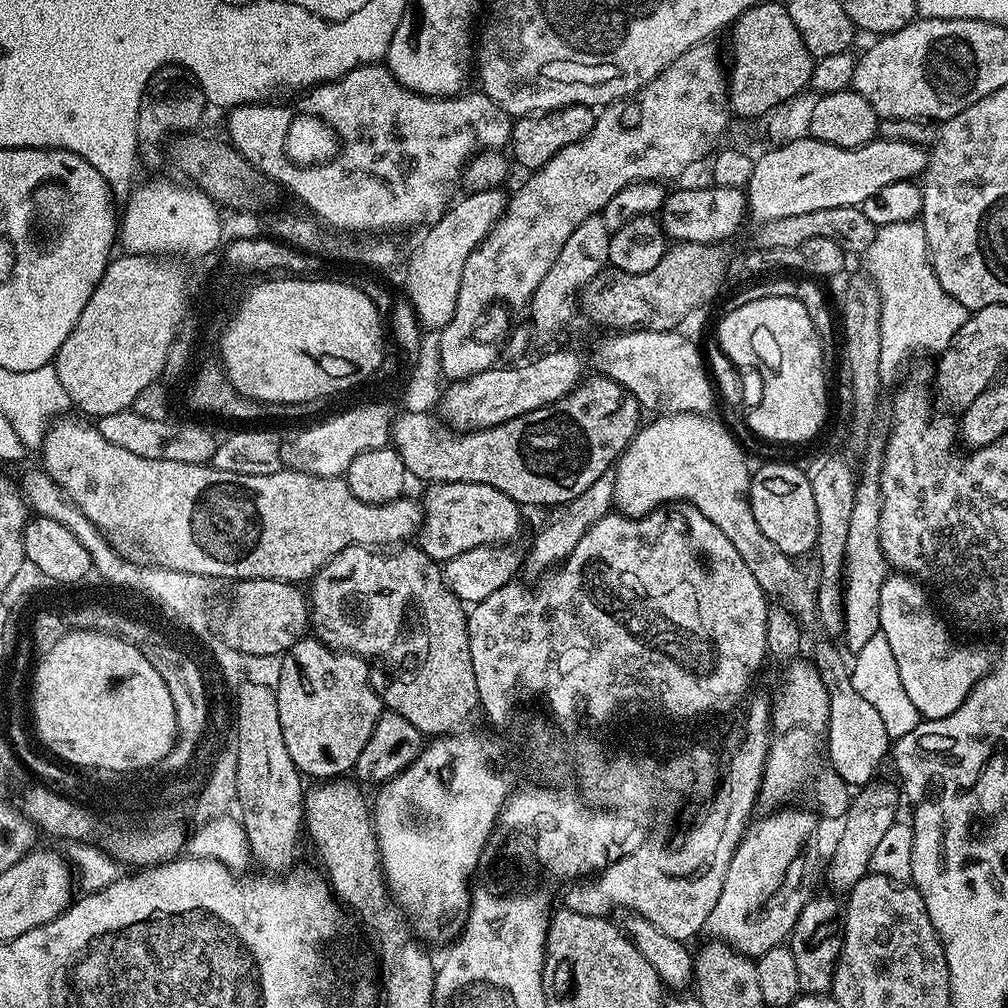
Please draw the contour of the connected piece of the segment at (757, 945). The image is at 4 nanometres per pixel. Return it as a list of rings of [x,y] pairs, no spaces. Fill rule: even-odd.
[[[781,807],[767,813],[765,820],[757,819],[745,833],[740,845],[736,848],[734,858],[730,862],[730,870],[726,870],[726,883],[722,886],[722,895],[714,910],[710,910],[707,931],[715,939],[731,944],[745,956],[760,957],[772,947],[783,945],[791,937],[792,927],[798,922],[804,905],[813,895],[812,864],[808,861],[808,843],[816,832],[815,811],[807,812],[804,808]]]

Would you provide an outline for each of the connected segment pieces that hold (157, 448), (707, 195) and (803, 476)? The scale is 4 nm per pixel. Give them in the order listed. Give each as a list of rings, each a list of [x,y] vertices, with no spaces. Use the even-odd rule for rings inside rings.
[[[129,410],[118,414],[106,414],[95,421],[95,426],[114,446],[138,454],[138,458],[154,458],[170,462],[190,462],[191,464],[208,464],[216,452],[217,437],[212,437],[200,424],[172,424],[171,419],[154,421],[142,418],[141,414]]]
[[[684,188],[681,192],[669,191],[664,198],[658,219],[667,239],[682,244],[720,244],[728,240],[746,220],[746,196],[738,188]]]
[[[764,464],[760,469],[753,471],[748,486],[748,501],[754,514],[754,522],[758,522],[758,530],[782,550],[789,558],[801,558],[813,551],[818,538],[818,510],[814,506],[814,490],[809,473],[795,468],[792,464]]]

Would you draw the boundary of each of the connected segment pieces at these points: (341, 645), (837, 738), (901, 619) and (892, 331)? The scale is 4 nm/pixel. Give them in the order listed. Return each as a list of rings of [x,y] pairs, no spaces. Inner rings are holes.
[[[352,544],[346,550],[333,558],[328,564],[325,564],[310,581],[310,587],[306,595],[310,605],[310,624],[314,629],[315,635],[323,644],[330,648],[342,652],[353,652],[355,656],[361,656],[364,660],[371,662],[373,665],[380,664],[382,671],[388,675],[388,681],[382,684],[382,704],[389,712],[402,714],[410,726],[414,726],[423,732],[425,737],[435,738],[445,734],[452,734],[457,731],[459,724],[464,724],[472,716],[472,711],[477,711],[480,699],[478,698],[478,686],[474,682],[474,666],[470,658],[470,638],[468,637],[468,612],[465,605],[449,590],[444,582],[444,574],[441,565],[435,560],[431,560],[419,546],[404,546],[399,550],[392,550],[387,556],[387,551],[373,550],[363,544]]]
[[[816,640],[812,644],[810,659],[822,678],[822,686],[826,686],[830,714],[826,733],[826,760],[836,771],[838,778],[850,786],[867,786],[873,783],[880,762],[890,752],[890,737],[882,726],[882,718],[878,710],[854,690],[849,661],[844,661],[845,653],[828,640]],[[840,650],[840,652],[839,652]],[[828,754],[828,758],[827,758]]]
[[[892,574],[882,586],[881,590],[881,624],[880,631],[886,634],[890,641],[890,650],[898,662],[898,675],[902,678],[902,686],[920,711],[924,720],[946,718],[966,702],[970,690],[981,680],[994,663],[993,653],[984,648],[975,648],[972,644],[955,644],[948,633],[949,625],[940,621],[941,613],[932,609],[933,601],[928,601],[929,593],[925,585],[907,574]]]
[[[919,219],[879,226],[874,242],[866,253],[867,275],[875,282],[882,306],[882,362],[881,381],[888,382],[900,372],[900,367],[915,352],[939,354],[948,349],[956,339],[958,330],[968,321],[970,309],[962,306],[946,290],[932,269],[928,254],[926,230]]]

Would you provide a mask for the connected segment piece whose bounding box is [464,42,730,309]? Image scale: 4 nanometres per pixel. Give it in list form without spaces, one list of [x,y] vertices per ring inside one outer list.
[[[705,42],[686,50],[682,58],[666,66],[666,70],[662,70],[662,74],[658,74],[645,88],[607,105],[597,115],[594,130],[590,130],[586,138],[566,146],[566,150],[558,150],[546,166],[535,169],[529,175],[532,177],[516,193],[511,193],[504,215],[470,254],[464,267],[464,288],[473,288],[476,292],[492,288],[493,298],[509,304],[504,305],[509,309],[520,308],[523,304],[525,307],[538,290],[542,278],[546,278],[550,266],[554,266],[558,250],[566,246],[566,238],[574,234],[583,220],[603,213],[606,202],[610,202],[614,194],[628,184],[669,182],[682,175],[691,164],[698,163],[704,155],[707,157],[721,143],[720,135],[727,130],[730,117],[728,77],[726,68],[720,65],[720,56],[714,45]]]

